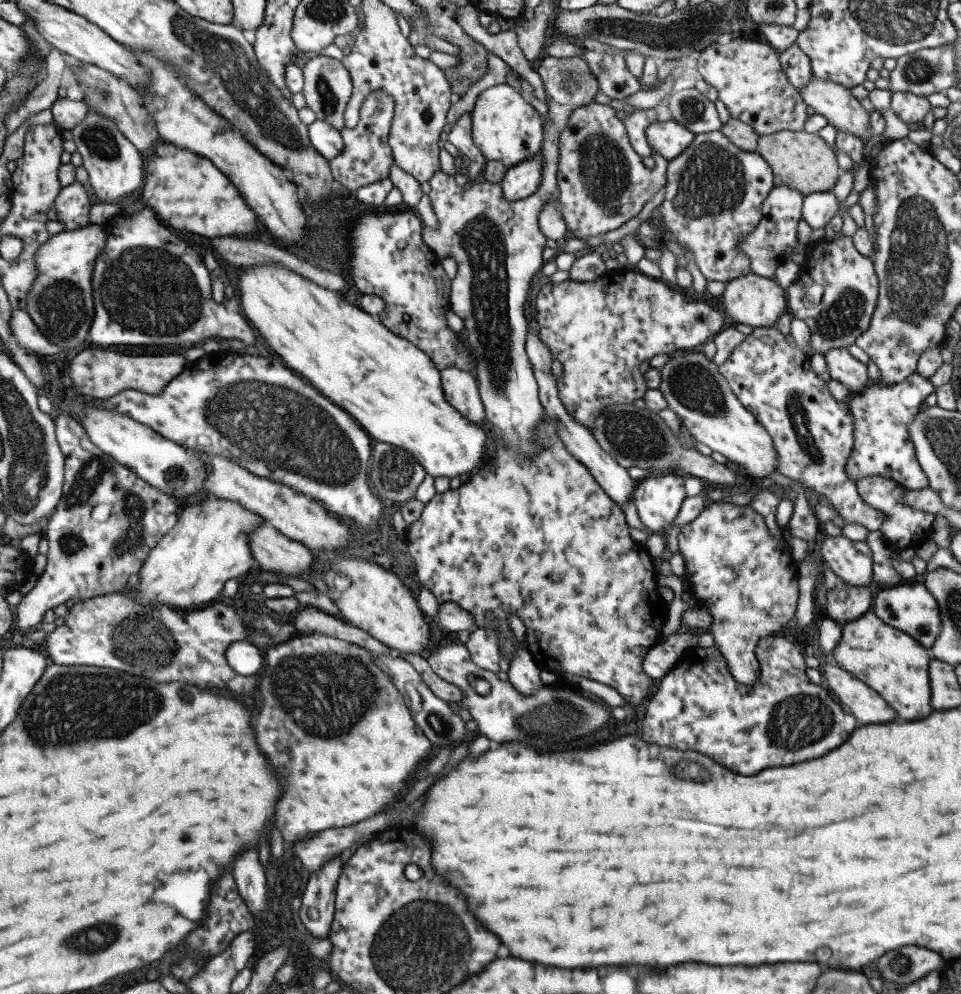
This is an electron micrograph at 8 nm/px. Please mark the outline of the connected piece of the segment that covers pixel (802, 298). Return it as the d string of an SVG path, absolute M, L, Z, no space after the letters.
M837 235L837 237L833 241L818 240L813 243L807 243L804 245L805 247L805 261L801 264L801 271L799 272L799 277L796 279L794 284L790 284L785 288L785 294L787 295L787 308L788 312L791 313L793 318L799 318L806 322L806 324L810 327L811 330L811 348L807 351L807 355L813 357L815 354L824 355L828 350L835 348L845 348L848 346L852 346L856 342L858 335L866 332L866 329L869 327L874 309L877 305L877 298L879 295L879 282L877 274L875 273L875 266L873 265L873 259L869 256L864 256L860 254L856 247L853 245L852 237L844 237Z

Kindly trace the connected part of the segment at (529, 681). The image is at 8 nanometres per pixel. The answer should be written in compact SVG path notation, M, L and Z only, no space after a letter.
M521 646L514 652L508 670L508 681L510 685L524 696L536 694L545 684L540 680L541 669L534 662L534 658L528 650Z

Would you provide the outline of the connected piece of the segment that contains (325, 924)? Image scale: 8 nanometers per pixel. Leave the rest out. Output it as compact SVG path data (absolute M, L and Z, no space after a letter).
M340 855L325 862L321 871L312 873L303 883L300 920L313 939L327 938L336 910L339 876L343 864Z

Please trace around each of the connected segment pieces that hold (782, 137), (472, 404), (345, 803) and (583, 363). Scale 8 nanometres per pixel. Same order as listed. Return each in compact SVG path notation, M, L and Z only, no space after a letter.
M804 130L800 132L779 131L772 135L760 135L756 153L766 160L773 174L780 176L784 184L795 188L803 195L831 191L842 171L838 166L835 149L819 135L810 134Z
M450 366L441 370L441 385L446 400L473 424L486 422L485 408L474 373Z
M321 632L296 634L288 641L273 647L270 646L266 652L264 660L266 670L260 678L262 708L260 708L260 712L256 716L256 722L254 722L254 736L256 736L258 748L262 750L262 754L276 768L276 772L284 778L282 780L284 792L282 792L280 802L276 802L276 816L274 816L274 824L282 832L282 838L286 842L284 848L292 848L294 842L301 841L304 837L314 833L320 833L322 830L350 826L350 824L362 822L362 820L366 820L366 818L370 818L378 812L382 812L388 804L396 802L404 794L404 790L408 788L410 776L430 756L432 744L422 734L422 730L418 730L419 726L414 722L412 713L404 704L405 698L400 694L400 691L396 690L389 676L381 668L378 668L377 663L372 664L372 660L371 653L366 648L339 638L326 636Z
M618 269L593 281L550 282L540 289L534 306L539 337L562 363L561 376L554 376L559 398L568 414L591 432L596 418L611 404L633 404L643 398L649 389L644 374L652 357L704 345L727 319L691 292L679 293L636 269Z

